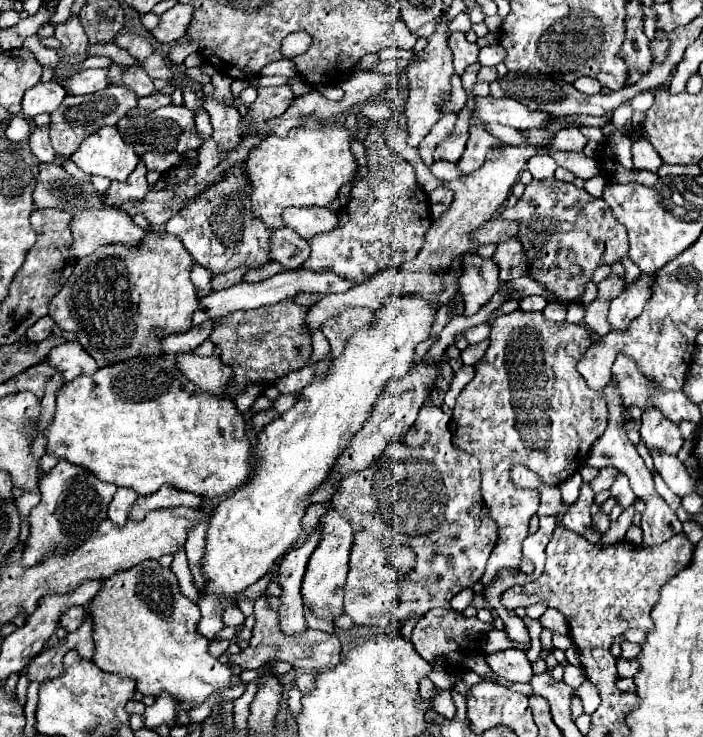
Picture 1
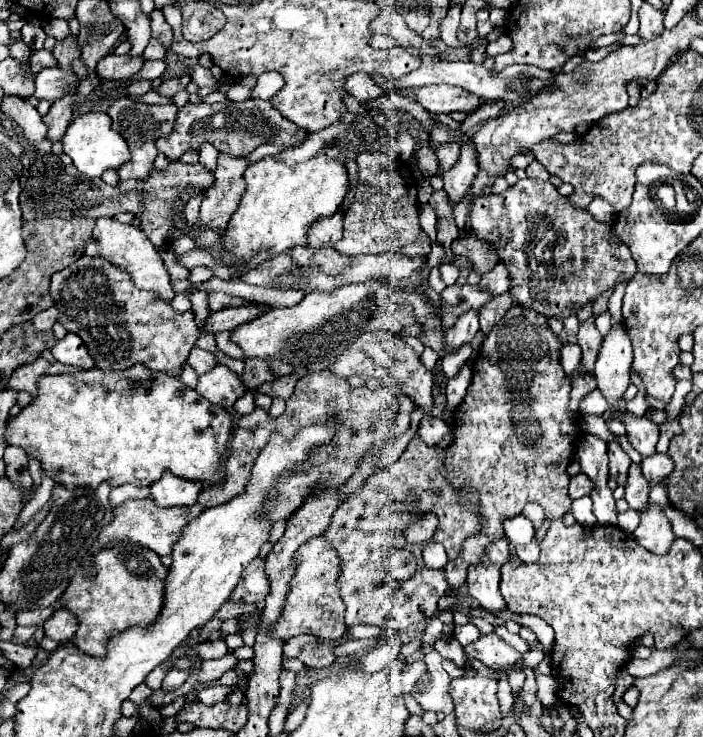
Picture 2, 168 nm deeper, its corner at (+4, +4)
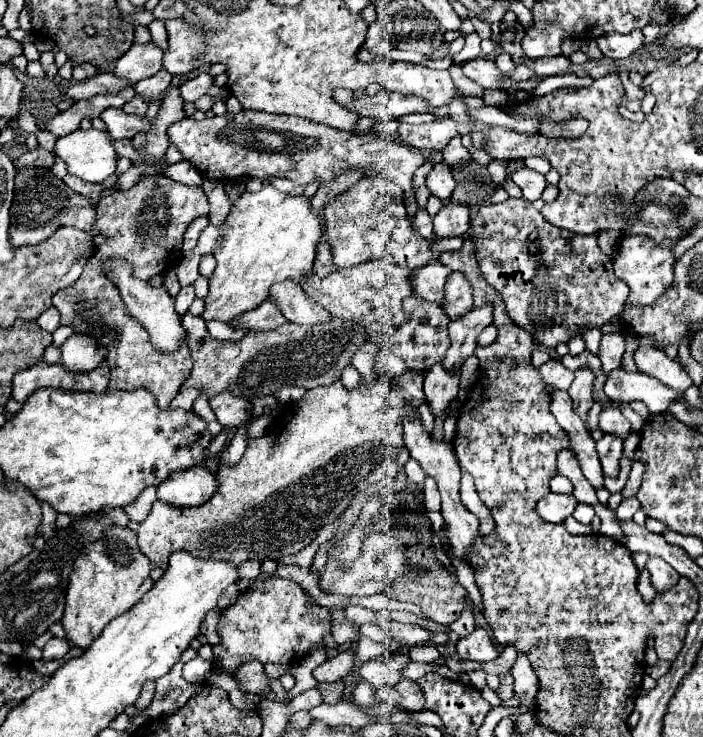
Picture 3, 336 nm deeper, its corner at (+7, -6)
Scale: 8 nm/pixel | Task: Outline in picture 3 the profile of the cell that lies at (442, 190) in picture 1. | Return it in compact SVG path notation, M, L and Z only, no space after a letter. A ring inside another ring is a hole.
M419 208L417 214L415 214L415 230L419 232L419 236L427 238L427 232L433 232L431 228L433 228L433 218L429 216L427 210Z

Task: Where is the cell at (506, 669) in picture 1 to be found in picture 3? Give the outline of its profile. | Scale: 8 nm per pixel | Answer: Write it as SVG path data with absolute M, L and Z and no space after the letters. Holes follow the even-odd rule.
M477 626L473 634L461 638L457 642L457 656L461 660L473 660L473 662L485 664L485 662L495 660L499 656L499 650L493 644L493 640L489 638L487 630L481 628L481 626Z

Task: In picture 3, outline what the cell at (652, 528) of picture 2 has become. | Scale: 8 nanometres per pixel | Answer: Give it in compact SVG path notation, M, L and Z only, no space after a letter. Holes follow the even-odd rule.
M649 556L645 568L649 570L651 582L653 582L655 590L659 590L659 592L669 590L679 580L677 572L673 572L673 568L669 568L669 564L665 564L665 560L661 560L659 556Z

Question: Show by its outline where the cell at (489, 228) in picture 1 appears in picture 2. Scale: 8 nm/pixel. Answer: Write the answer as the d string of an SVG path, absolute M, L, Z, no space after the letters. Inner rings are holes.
M470 234L468 238L454 240L450 248L452 248L454 254L464 256L472 264L472 270L478 272L480 276L490 272L498 264L496 250L492 250L486 242L480 242L474 234Z

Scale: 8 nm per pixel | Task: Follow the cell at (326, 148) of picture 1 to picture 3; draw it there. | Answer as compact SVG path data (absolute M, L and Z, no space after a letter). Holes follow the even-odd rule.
M265 184L259 192L243 192L241 198L231 206L231 212L225 220L223 228L223 240L213 250L213 256L217 260L217 266L213 270L213 276L209 280L209 296L205 300L205 320L221 320L229 322L243 312L257 308L267 296L269 288L275 282L281 282L285 278L293 278L295 282L301 282L303 276L313 274L313 260L315 260L315 246L323 236L323 216L321 212L315 212L311 206L311 198L301 196L289 196L283 192L277 192L273 184Z

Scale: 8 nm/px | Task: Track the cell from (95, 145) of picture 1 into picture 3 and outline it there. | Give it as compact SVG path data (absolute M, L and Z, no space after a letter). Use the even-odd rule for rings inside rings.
M79 128L57 140L55 154L65 160L69 174L85 182L105 182L117 168L117 152L105 130Z

